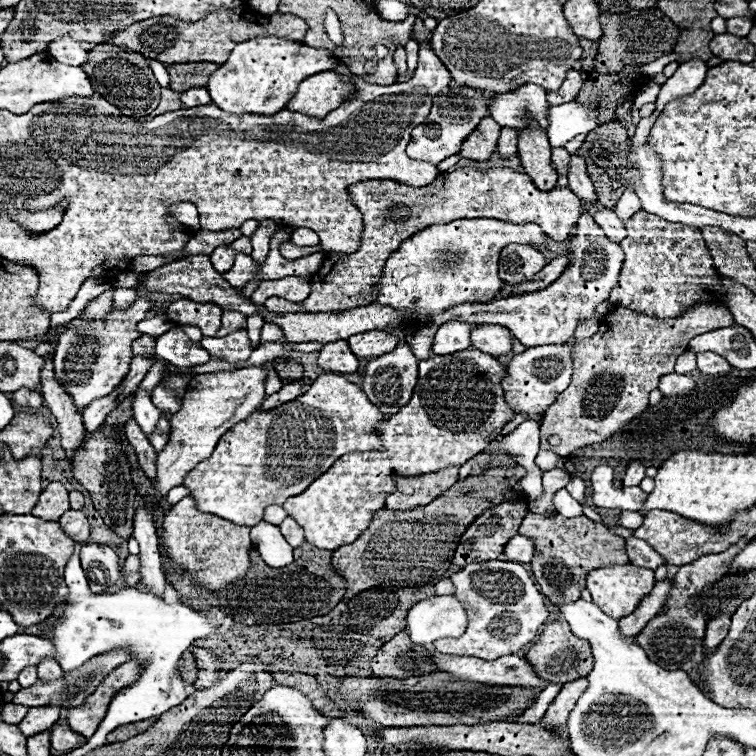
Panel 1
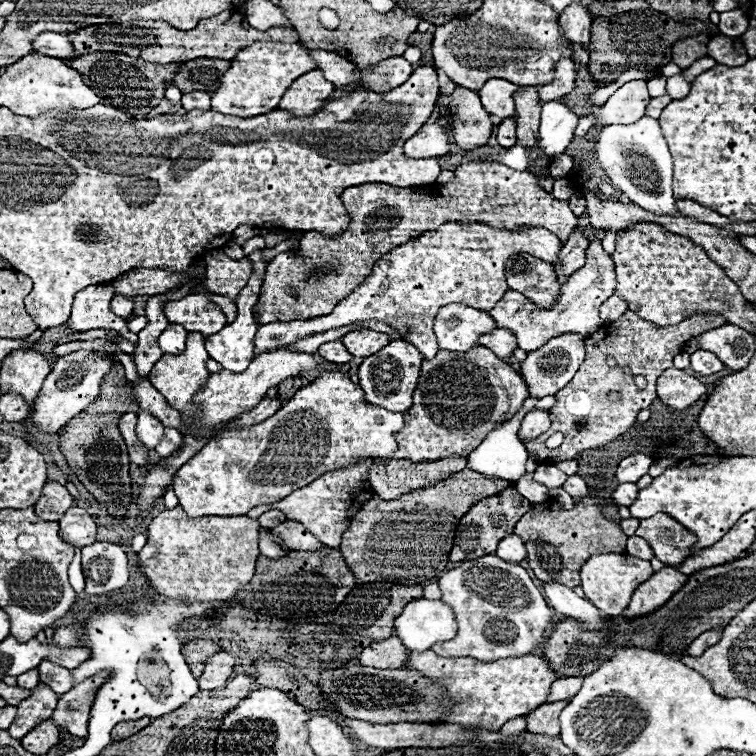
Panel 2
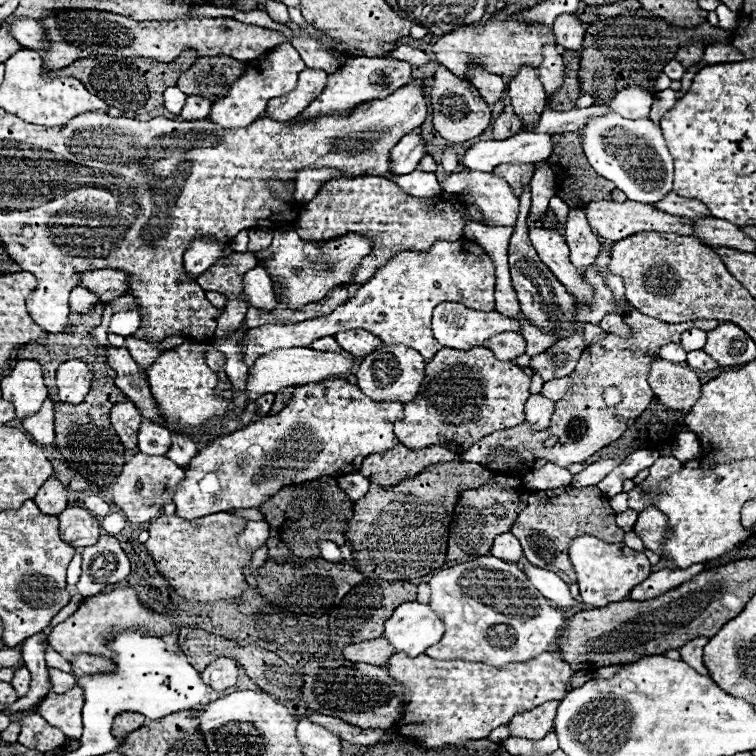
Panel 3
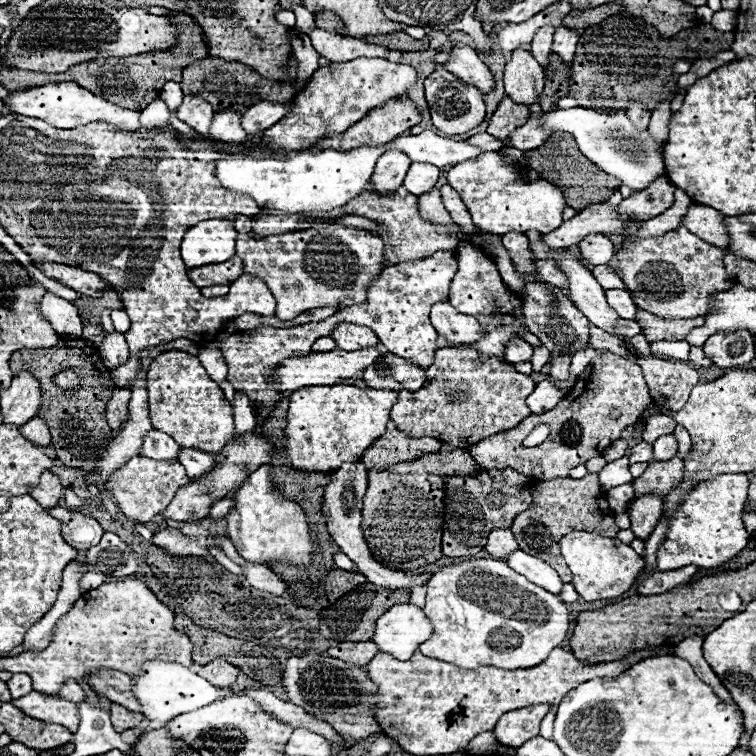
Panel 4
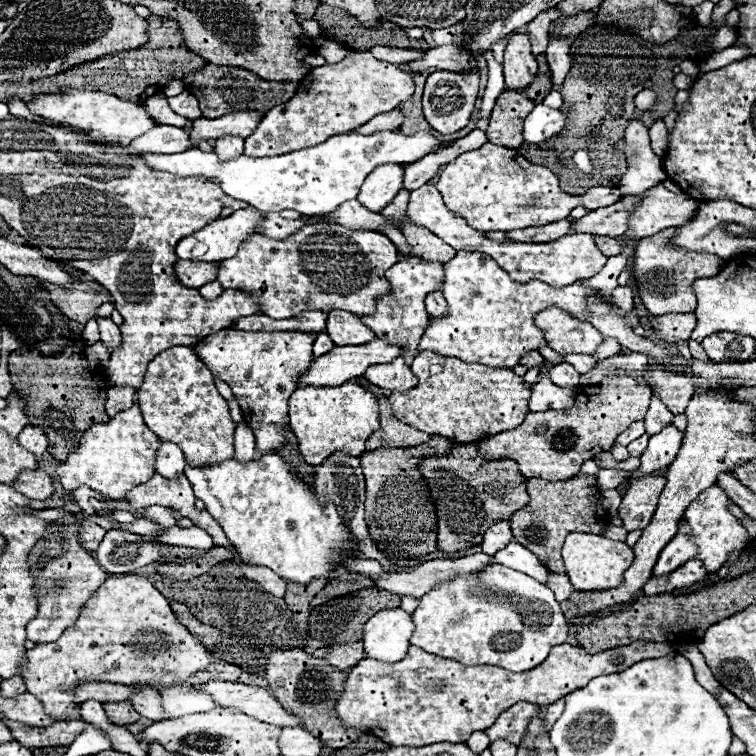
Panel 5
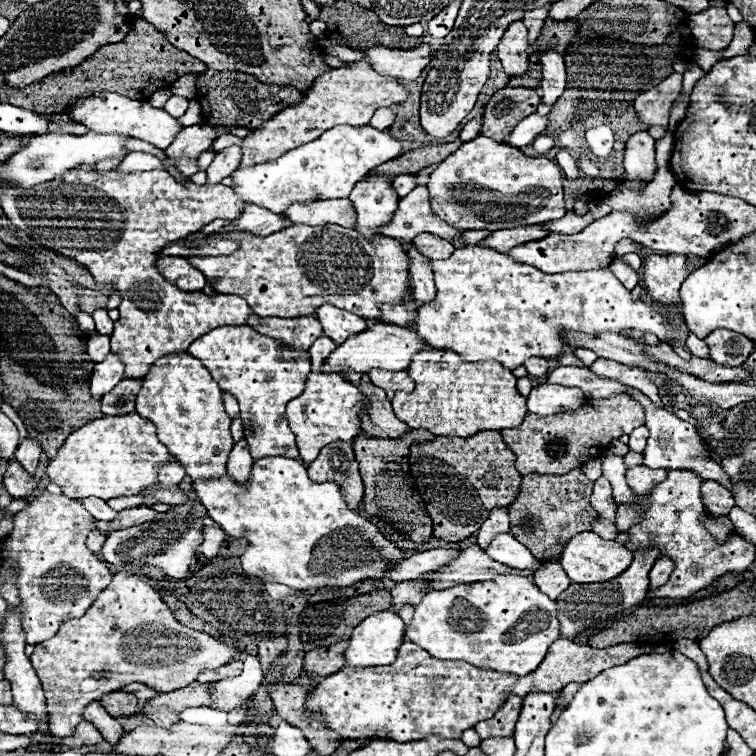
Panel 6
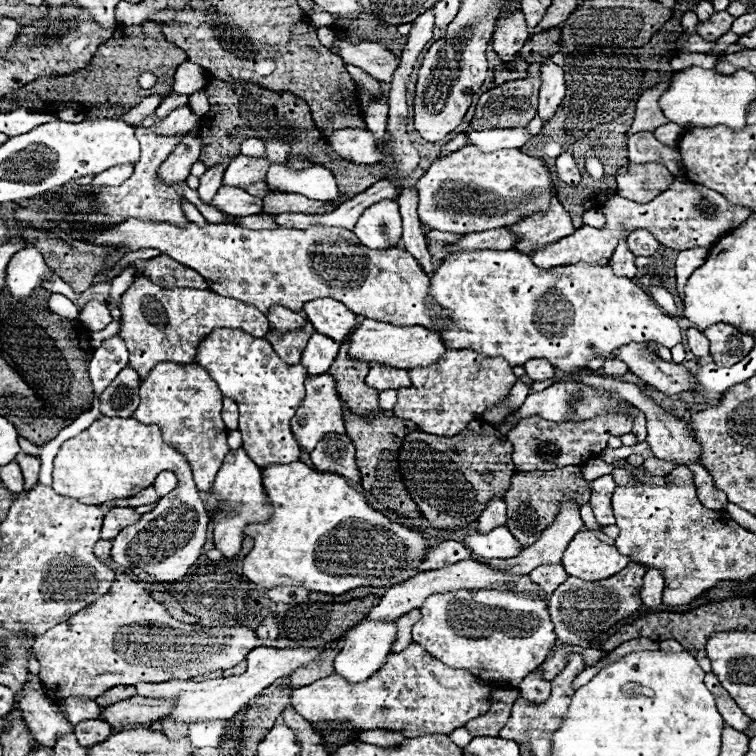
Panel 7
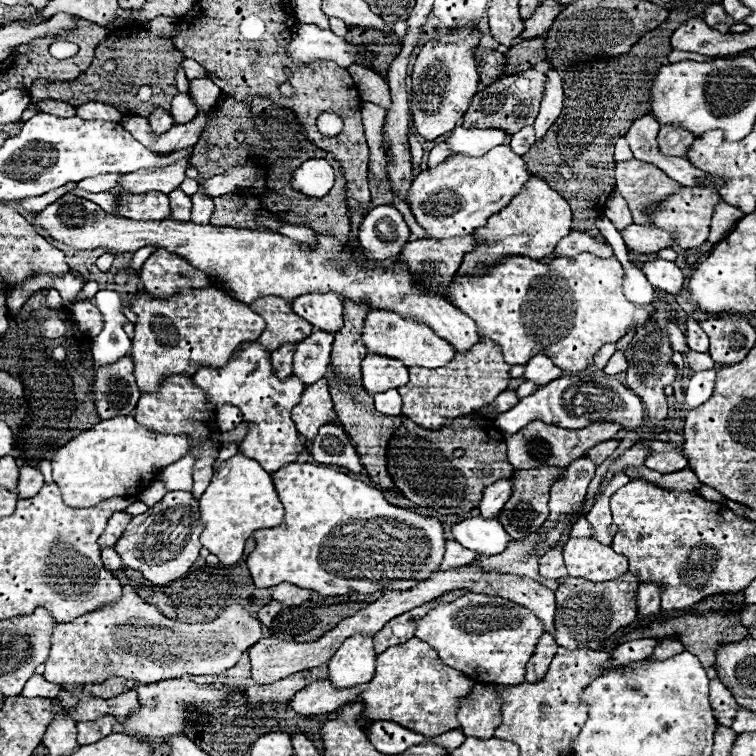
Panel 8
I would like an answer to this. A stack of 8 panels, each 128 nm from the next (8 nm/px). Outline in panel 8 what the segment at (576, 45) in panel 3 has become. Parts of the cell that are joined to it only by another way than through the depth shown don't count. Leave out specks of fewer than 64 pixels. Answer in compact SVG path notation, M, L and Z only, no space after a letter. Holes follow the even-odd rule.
M548 70L548 84L546 84L546 92L540 104L540 112L536 116L534 122L534 130L536 130L536 140L544 138L546 132L550 130L550 126L556 122L556 118L560 116L562 110L562 102L564 102L564 90L562 90L562 80L558 76L556 70Z

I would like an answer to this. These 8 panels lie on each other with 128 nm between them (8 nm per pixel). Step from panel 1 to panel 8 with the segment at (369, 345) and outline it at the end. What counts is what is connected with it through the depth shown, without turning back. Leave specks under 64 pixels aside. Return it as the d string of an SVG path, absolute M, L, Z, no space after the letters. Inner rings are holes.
M334 292L302 294L290 302L292 310L308 320L314 328L336 332L342 326L342 298Z

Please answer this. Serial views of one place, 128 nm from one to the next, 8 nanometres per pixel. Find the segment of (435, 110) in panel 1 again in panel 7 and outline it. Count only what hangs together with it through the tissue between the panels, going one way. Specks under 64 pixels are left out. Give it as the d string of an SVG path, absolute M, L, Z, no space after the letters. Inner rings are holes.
M272 164L266 174L266 184L276 192L304 194L310 200L332 200L340 195L334 176L320 164L306 170L286 170L282 164ZM394 200L376 202L376 206L364 210L352 232L358 236L360 244L372 250L386 250L396 246L402 238L402 216L398 204Z

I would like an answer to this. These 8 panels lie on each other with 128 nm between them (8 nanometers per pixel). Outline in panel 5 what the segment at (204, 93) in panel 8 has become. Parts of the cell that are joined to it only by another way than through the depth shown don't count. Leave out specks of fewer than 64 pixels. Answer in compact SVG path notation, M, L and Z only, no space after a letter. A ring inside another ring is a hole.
M162 94L148 98L146 104L144 104L144 108L146 108L146 114L148 114L150 118L156 118L156 122L160 122L160 124L170 124L170 126L184 128L184 126L190 122L188 118L182 118L182 116L174 114L174 112L170 110L168 102L162 98Z

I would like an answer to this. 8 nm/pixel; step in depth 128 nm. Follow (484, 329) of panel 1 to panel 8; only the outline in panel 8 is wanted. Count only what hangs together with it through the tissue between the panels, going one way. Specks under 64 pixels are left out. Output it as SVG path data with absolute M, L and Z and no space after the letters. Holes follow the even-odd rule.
M544 354L534 356L528 364L526 364L526 372L524 372L524 380L530 380L538 386L544 386L556 378L560 378L564 372L554 366L548 358L544 358Z

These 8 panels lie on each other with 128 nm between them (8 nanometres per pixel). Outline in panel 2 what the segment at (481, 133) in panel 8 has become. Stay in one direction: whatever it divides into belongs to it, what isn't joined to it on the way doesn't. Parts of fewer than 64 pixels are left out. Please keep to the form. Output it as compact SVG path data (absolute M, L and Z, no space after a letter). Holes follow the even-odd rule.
M644 116L634 124L604 126L596 140L596 158L614 188L626 194L634 204L644 210L652 210L654 214L680 216L676 214L672 196L672 156L658 120Z

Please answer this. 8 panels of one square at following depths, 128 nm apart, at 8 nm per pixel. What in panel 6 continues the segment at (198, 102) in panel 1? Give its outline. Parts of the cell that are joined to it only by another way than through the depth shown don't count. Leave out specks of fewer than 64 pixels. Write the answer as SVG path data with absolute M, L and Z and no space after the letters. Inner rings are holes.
M170 96L164 110L168 110L168 114L172 114L174 118L180 118L186 110L188 110L188 98L182 98L182 96ZM224 134L224 135L221 135L220 137L218 137L213 145L212 145L212 148L214 151L218 152L220 150L223 150L224 148L227 148L233 144L236 144L236 145L239 145L242 147L243 145L243 138L239 138L239 137L236 137L232 134Z

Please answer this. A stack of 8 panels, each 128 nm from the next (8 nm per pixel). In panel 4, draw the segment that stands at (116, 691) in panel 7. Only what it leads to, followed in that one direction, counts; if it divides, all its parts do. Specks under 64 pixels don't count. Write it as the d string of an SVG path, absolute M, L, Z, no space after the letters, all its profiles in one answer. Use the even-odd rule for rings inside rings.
M112 704L112 708L110 708L110 720L112 720L112 726L114 726L116 732L124 732L128 728L136 728L144 720L144 716L136 714L132 710L126 710L124 706Z

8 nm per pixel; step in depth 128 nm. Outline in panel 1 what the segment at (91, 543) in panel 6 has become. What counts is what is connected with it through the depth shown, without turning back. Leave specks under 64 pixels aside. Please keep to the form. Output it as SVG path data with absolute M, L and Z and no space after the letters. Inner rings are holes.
M68 510L60 516L62 530L76 542L86 542L90 536L90 522L82 510Z

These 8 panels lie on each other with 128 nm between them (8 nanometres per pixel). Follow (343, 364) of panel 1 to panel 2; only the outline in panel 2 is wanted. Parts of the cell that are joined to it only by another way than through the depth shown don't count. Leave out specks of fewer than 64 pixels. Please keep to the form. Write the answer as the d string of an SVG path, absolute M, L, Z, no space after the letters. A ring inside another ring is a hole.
M332 340L332 342L324 342L318 350L318 356L322 356L324 360L332 362L332 364L348 364L352 360L352 354L348 354L348 350L344 350L344 344L340 340Z

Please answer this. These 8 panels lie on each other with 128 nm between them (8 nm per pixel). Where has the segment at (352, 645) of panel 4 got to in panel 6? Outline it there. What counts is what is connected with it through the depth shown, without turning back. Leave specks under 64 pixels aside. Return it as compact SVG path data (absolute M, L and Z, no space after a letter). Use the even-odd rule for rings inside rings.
M338 642L324 648L314 648L304 656L304 672L312 678L326 678L344 668L344 650L348 642Z

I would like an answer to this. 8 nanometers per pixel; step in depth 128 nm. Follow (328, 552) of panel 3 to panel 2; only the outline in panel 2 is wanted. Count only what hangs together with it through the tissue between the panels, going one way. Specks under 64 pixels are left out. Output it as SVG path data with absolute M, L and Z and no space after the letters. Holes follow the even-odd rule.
M292 520L282 522L280 526L272 528L272 532L276 536L280 536L290 550L312 550L312 552L316 552L316 550L324 548L324 544L318 542L316 536L308 534L304 530L304 526L300 526L298 522L292 522Z

